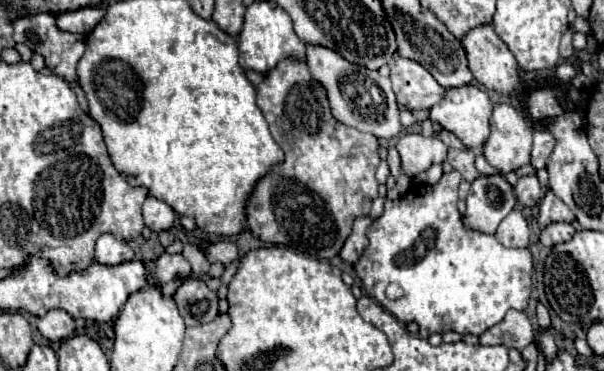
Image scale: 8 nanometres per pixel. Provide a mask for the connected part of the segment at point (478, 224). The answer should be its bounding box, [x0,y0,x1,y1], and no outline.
[463,176,515,234]

